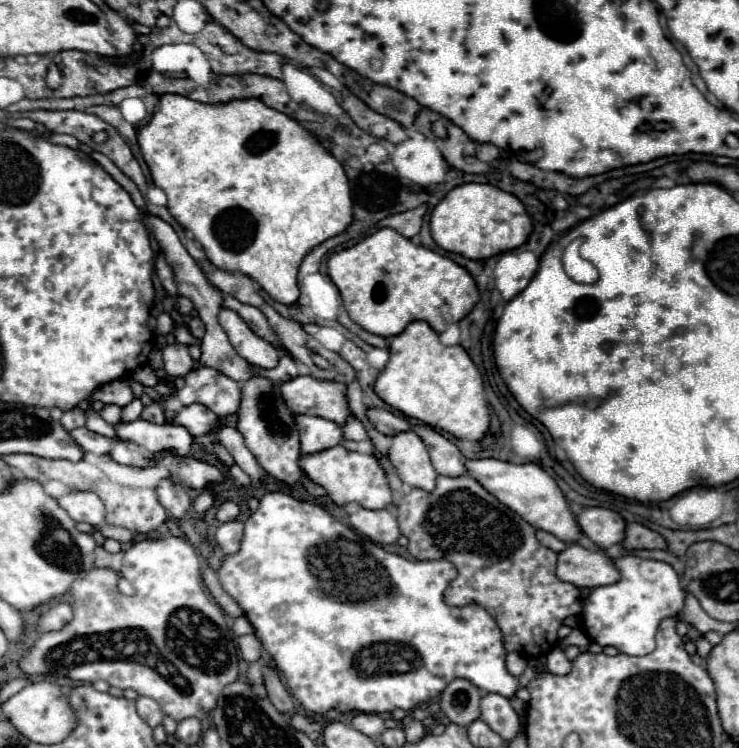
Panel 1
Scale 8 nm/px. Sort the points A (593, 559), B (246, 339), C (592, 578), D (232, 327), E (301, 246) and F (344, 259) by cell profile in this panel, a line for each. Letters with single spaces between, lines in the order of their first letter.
A C
B D
E
F

